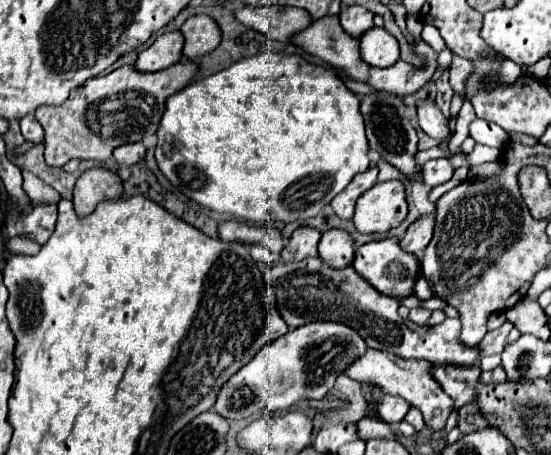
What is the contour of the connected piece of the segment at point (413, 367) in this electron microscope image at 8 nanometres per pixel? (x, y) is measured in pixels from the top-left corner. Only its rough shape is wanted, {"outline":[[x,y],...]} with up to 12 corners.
{"outline":[[368,349],[346,375],[416,407],[430,431],[454,409],[428,361]]}

